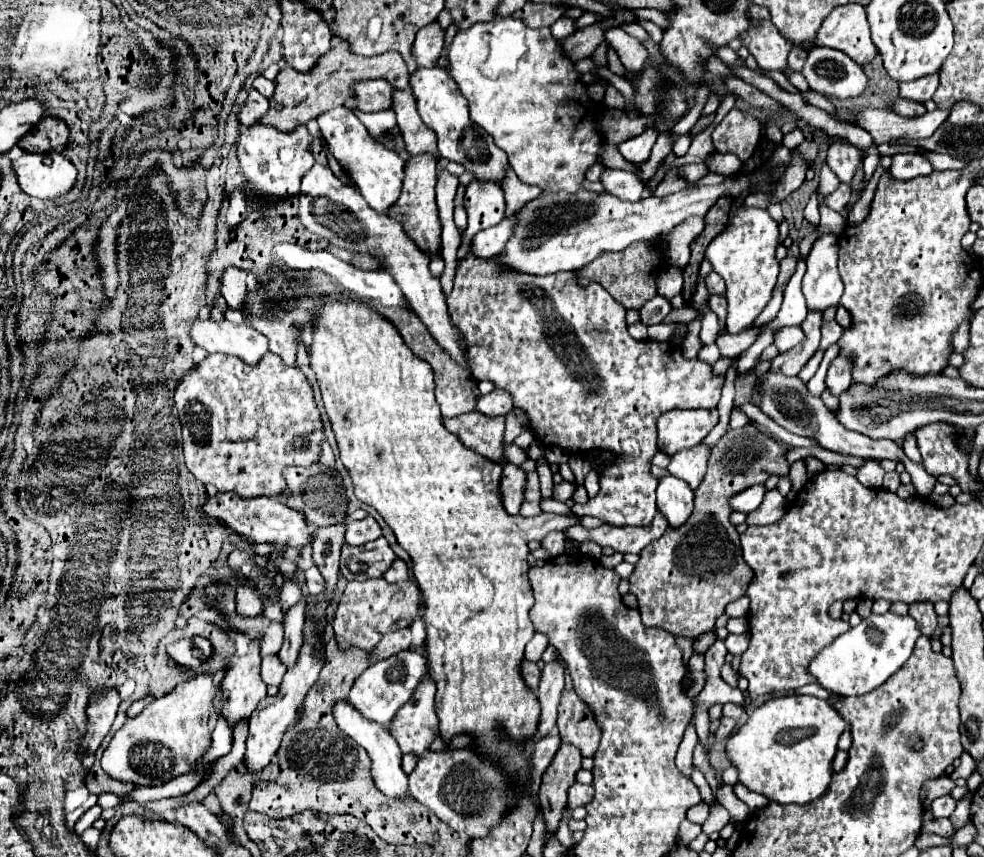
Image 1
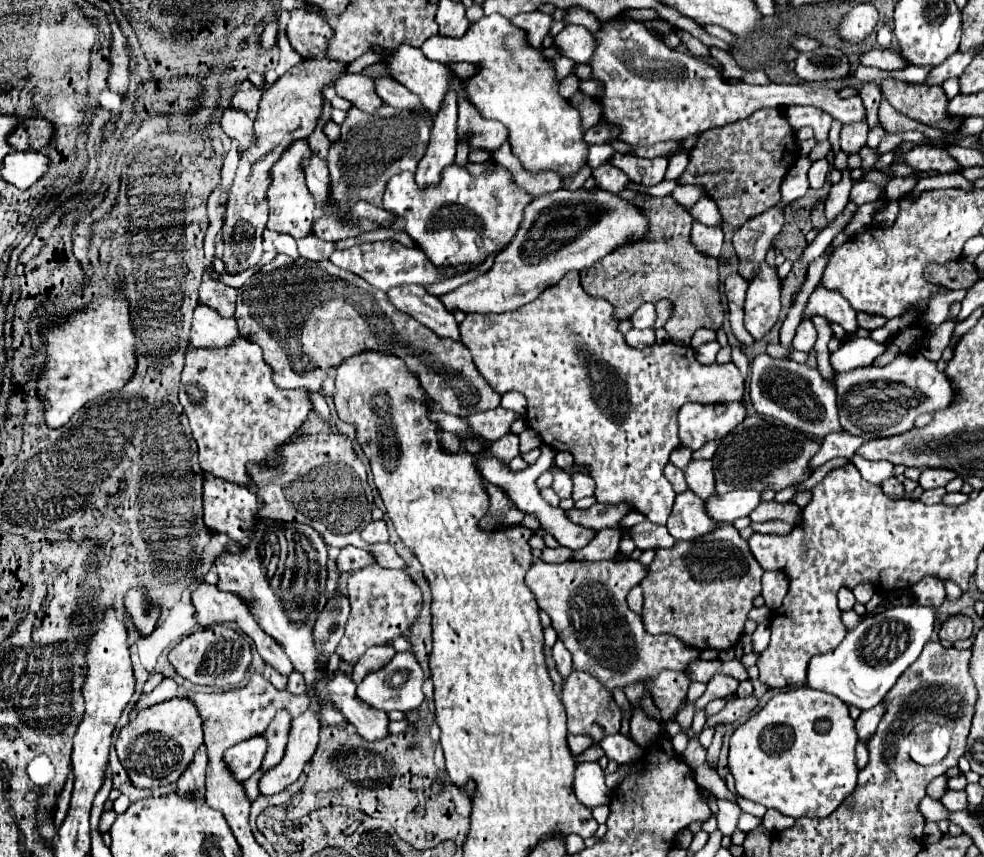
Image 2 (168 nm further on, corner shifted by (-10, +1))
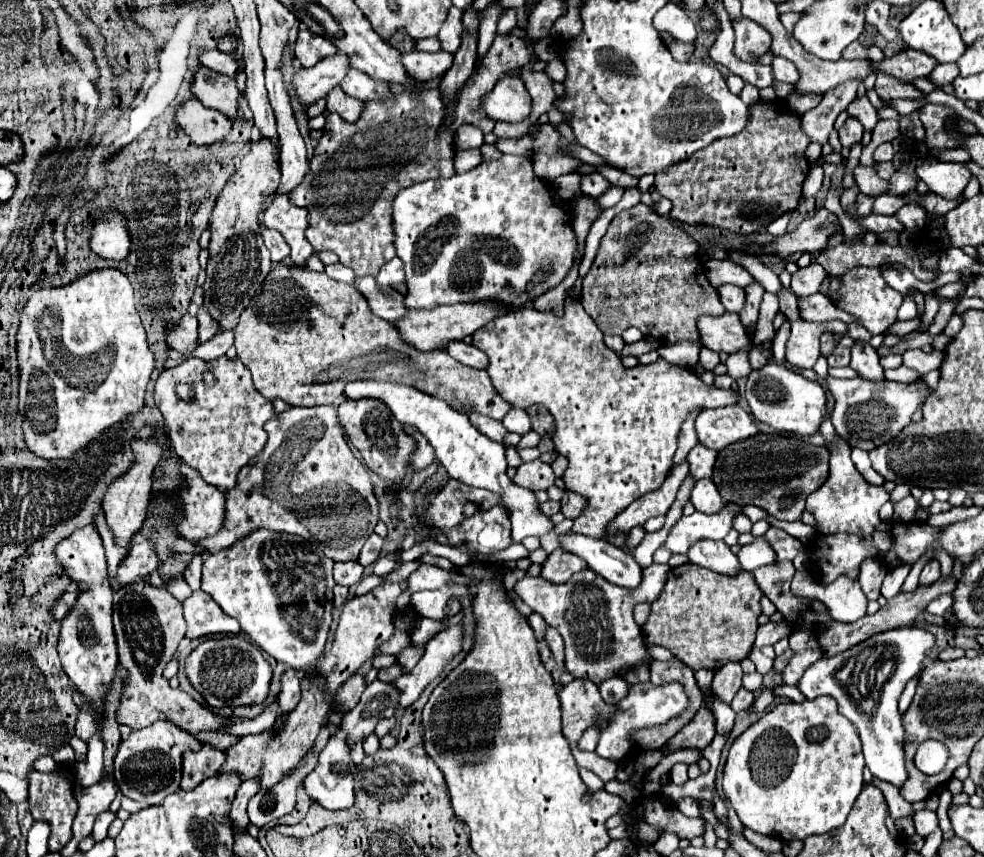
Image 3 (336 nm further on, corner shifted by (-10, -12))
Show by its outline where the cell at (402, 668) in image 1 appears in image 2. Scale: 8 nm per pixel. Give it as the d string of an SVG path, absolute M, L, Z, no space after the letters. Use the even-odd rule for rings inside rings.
M397 652L387 666L363 678L363 682L357 686L357 696L363 702L371 704L373 708L381 708L383 712L391 712L391 710L411 712L411 710L417 710L425 700L421 684L423 684L423 670L417 658L411 652Z

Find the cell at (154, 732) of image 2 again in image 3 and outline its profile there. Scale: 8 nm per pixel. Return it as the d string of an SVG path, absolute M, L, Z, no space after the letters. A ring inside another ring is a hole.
M155 721L145 729L131 731L131 735L119 745L119 751L115 755L113 777L119 791L129 799L139 801L141 805L157 805L167 795L179 791L181 757L187 749L197 749L199 745L201 743L193 735L183 733L169 721Z

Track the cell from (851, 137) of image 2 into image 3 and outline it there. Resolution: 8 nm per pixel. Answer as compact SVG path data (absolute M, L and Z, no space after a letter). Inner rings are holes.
M849 117L845 125L839 129L839 139L843 147L851 147L853 143L859 143L861 135L863 135L863 125L855 117Z

